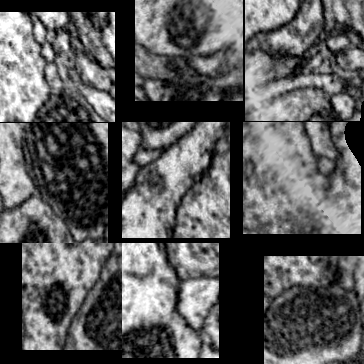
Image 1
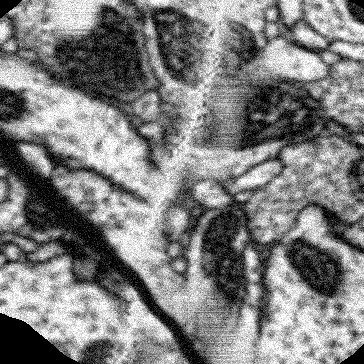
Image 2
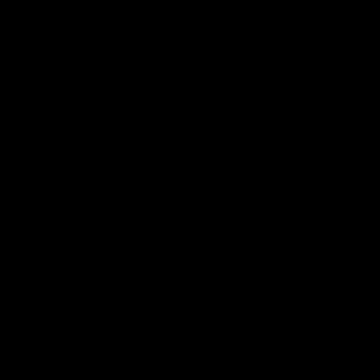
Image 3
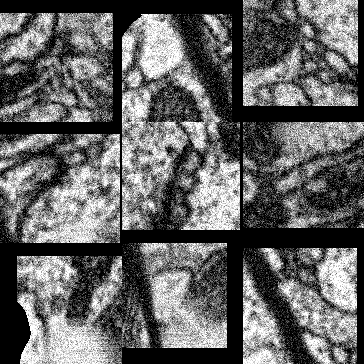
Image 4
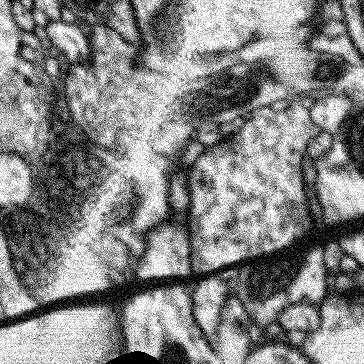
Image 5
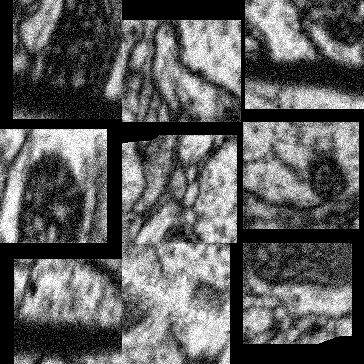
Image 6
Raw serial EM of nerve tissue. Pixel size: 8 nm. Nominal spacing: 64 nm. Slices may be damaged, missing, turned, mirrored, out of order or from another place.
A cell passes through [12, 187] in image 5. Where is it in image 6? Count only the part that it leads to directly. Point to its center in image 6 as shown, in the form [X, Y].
[120, 91]

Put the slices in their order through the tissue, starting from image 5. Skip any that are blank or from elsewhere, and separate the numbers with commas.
5, 2, 4, 1, 6

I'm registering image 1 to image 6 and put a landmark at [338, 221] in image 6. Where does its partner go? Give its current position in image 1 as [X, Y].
[180, 81]

